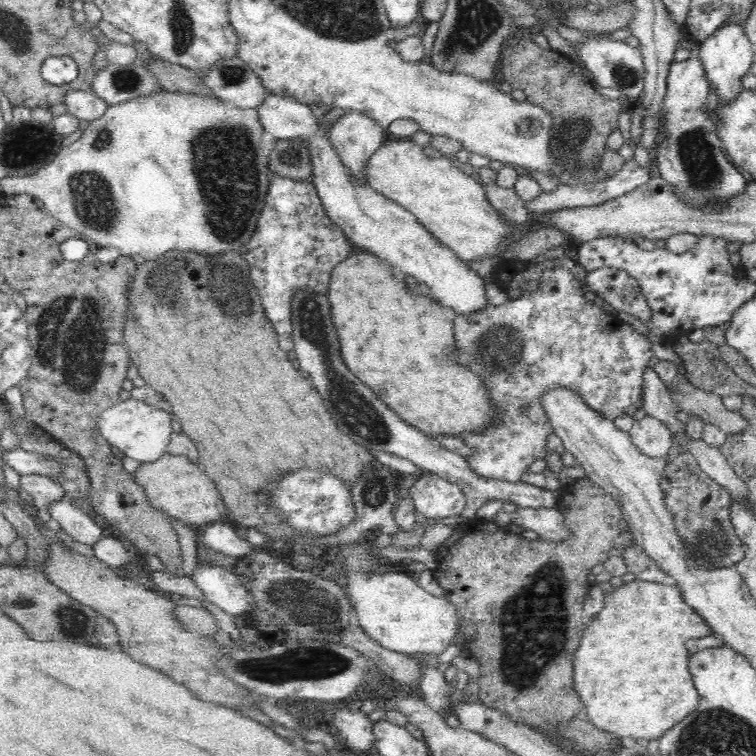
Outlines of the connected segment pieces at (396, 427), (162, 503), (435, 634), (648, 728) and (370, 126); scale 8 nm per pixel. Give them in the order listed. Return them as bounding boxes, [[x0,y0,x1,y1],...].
[[291,293,560,520],[133,453,227,526],[345,571,462,658],[574,579,714,740],[327,110,384,185]]

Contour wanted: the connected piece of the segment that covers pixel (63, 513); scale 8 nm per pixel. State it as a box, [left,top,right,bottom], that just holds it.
[49,497,104,546]

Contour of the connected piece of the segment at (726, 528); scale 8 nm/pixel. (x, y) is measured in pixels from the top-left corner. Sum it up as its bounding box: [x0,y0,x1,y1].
[660,451,748,570]

